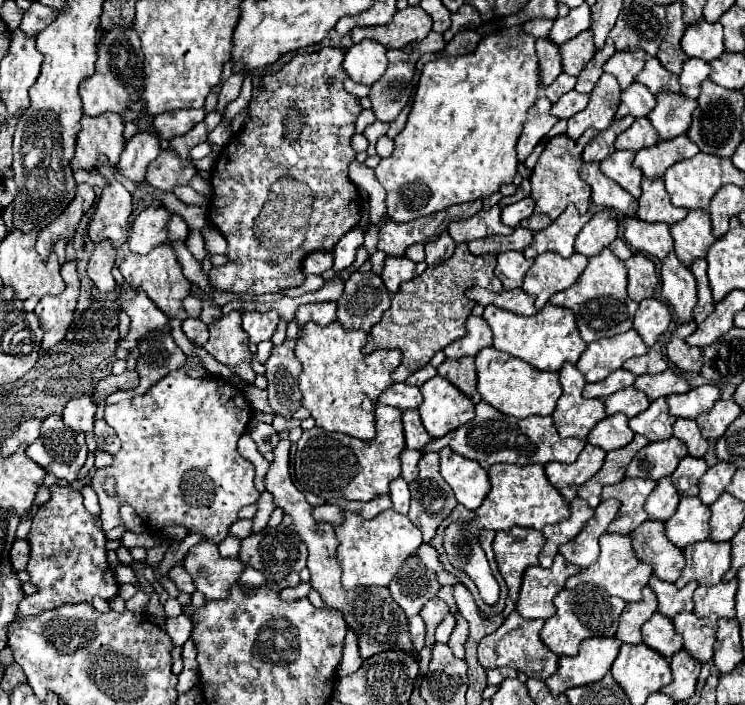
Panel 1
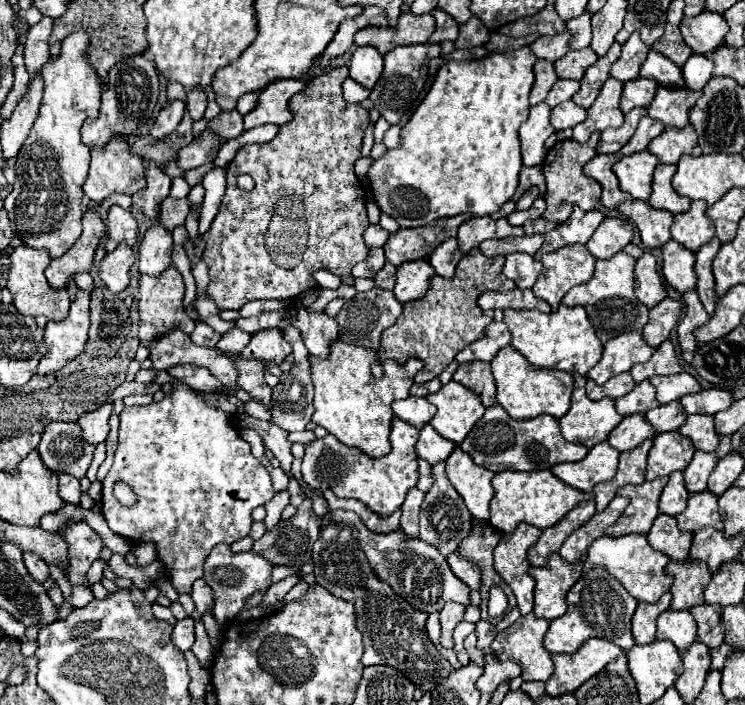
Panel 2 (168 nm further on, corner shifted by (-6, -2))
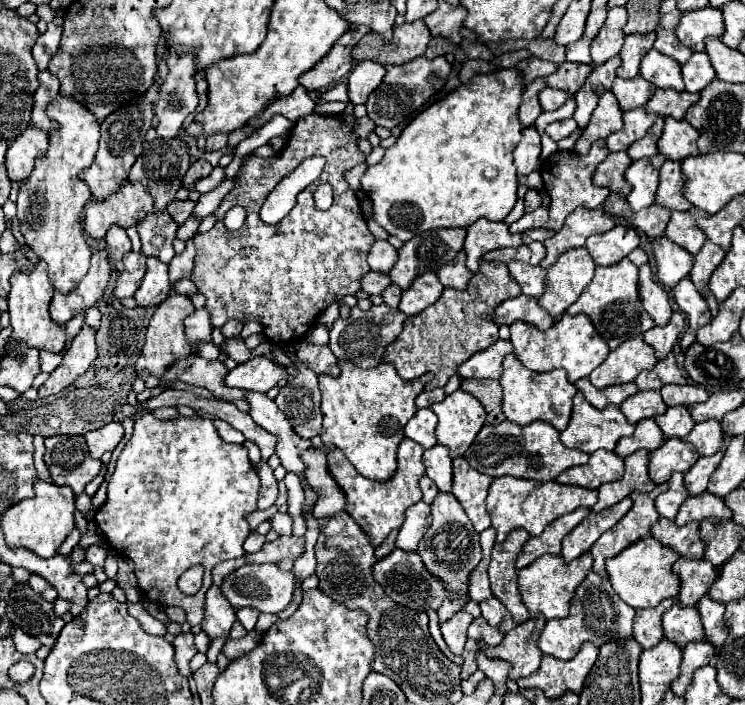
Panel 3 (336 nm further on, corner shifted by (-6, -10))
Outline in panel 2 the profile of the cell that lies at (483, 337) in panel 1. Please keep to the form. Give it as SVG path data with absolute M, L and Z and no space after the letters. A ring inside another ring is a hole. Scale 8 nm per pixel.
M493 322L487 326L487 332L481 340L465 346L455 360L457 362L473 362L473 360L481 360L481 362L491 362L493 356L511 342L511 332L507 328L505 322Z

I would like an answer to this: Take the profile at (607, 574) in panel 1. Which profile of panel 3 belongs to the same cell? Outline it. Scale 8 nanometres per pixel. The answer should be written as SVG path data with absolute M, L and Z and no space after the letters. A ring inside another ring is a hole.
M653 536L647 540L637 540L631 548L619 552L619 556L607 558L607 574L615 588L615 592L633 608L655 608L665 598L675 598L679 592L679 578L673 574L673 564L677 560L677 552L665 548Z

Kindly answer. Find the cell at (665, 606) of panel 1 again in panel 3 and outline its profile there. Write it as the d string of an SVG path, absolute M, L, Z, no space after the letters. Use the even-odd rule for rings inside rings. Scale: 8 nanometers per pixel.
M679 558L673 564L673 572L679 576L679 596L677 600L681 606L697 606L699 598L703 598L717 576L717 568L707 560L687 560Z

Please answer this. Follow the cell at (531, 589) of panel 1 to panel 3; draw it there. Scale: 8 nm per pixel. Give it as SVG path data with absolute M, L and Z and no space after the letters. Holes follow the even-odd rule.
M587 552L587 554L579 556L577 560L573 560L571 564L565 564L561 556L541 556L533 564L529 564L527 568L521 568L517 572L519 588L523 594L523 602L529 608L531 616L535 618L537 614L543 614L547 620L565 618L569 614L569 602L573 598L573 592L575 592L577 584L581 580L585 580L591 566L593 566L593 558Z

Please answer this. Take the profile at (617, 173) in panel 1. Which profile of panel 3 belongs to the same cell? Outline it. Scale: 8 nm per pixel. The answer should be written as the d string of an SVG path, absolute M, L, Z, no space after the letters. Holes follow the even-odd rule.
M655 154L653 160L637 160L627 168L625 180L631 184L631 194L627 196L627 202L631 210L637 212L653 204L659 184L659 168L663 162L665 156Z

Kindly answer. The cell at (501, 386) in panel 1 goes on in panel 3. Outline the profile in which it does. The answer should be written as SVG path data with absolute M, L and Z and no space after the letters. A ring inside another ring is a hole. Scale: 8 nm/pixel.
M509 354L503 360L503 374L499 378L503 388L503 414L509 422L527 424L535 420L551 422L559 432L565 430L571 416L571 400L577 392L577 388L567 380L567 374L563 370L551 370L545 374L537 374L527 370L513 354Z

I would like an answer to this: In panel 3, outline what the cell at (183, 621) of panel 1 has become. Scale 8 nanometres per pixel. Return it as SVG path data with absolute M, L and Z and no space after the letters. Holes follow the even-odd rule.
M181 632L179 636L175 636L173 640L173 646L175 646L175 662L177 662L177 668L183 676L191 676L191 670L189 670L189 660L197 654L197 648L193 644L193 634L191 632Z

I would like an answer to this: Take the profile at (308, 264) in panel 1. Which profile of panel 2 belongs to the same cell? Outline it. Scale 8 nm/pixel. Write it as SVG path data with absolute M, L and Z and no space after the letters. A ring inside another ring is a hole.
M319 270L319 272L315 272L315 276L313 276L313 278L319 282L319 286L321 286L321 288L337 290L337 288L341 286L341 280L339 280L337 276L333 276L331 272L327 272L327 270Z

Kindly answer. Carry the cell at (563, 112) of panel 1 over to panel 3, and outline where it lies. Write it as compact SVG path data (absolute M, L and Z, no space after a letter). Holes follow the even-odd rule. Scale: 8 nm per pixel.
M567 118L567 120L559 120L559 122L553 122L547 126L547 134L557 142L561 138L567 138L569 134L573 134L577 130L577 122L573 118Z

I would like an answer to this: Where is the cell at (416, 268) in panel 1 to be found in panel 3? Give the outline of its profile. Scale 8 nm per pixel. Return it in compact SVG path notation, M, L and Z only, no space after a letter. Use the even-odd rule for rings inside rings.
M425 272L423 276L417 276L411 282L411 288L407 288L401 294L399 308L407 316L415 316L421 310L425 310L427 306L435 304L435 300L441 296L441 292L443 292L443 284L439 284L437 274L435 272Z

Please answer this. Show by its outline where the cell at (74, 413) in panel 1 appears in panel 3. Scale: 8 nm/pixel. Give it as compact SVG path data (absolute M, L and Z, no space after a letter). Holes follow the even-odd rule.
M111 422L105 424L99 430L91 430L85 434L87 446L89 446L89 454L93 458L101 458L105 452L115 450L115 446L119 444L119 440L123 438L123 426L119 422Z

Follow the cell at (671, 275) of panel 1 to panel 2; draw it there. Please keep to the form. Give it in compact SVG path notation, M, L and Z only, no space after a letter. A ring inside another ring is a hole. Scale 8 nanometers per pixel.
M669 240L667 244L661 246L663 252L663 276L665 280L679 292L693 290L697 280L695 280L695 252L687 250L675 240Z

